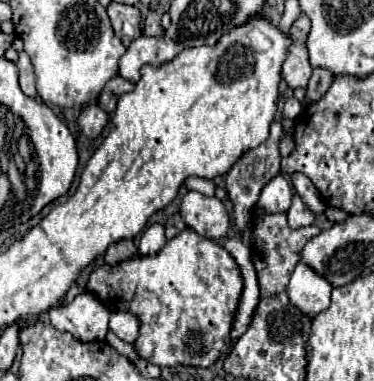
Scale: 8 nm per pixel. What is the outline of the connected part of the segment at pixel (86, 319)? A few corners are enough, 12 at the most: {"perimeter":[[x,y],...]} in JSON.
{"perimeter":[[86,292],[48,316],[80,342],[104,340],[110,312]]}

